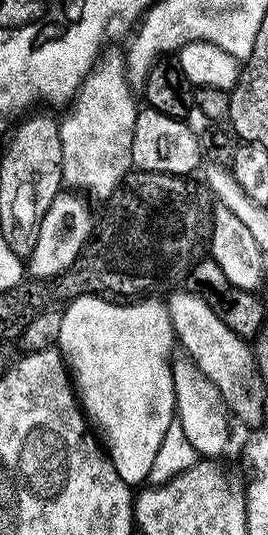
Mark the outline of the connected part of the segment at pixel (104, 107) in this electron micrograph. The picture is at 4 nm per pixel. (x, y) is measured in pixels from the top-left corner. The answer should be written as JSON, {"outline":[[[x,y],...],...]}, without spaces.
{"outline":[[[109,49],[102,54],[97,66],[87,76],[85,84],[77,92],[76,99],[64,112],[65,119],[60,120],[61,144],[63,145],[62,184],[74,192],[84,193],[86,196],[94,195],[101,201],[108,200],[111,192],[117,189],[123,177],[128,175],[133,167],[131,137],[135,133],[135,117],[139,110],[139,103],[133,100],[134,88],[129,82],[129,76],[125,73],[124,54],[120,50],[118,52],[113,50],[117,49]]]}

